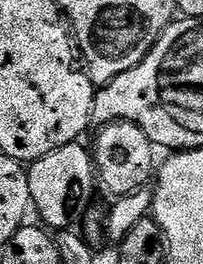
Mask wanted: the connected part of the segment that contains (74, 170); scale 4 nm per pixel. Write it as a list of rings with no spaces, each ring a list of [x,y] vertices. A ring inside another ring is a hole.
[[[77,142],[62,146],[42,158],[31,161],[27,169],[32,208],[45,220],[43,223],[49,229],[71,229],[89,215],[88,207],[92,204],[92,195],[98,192],[98,177],[96,165],[92,163],[92,153],[82,145],[83,143]]]

